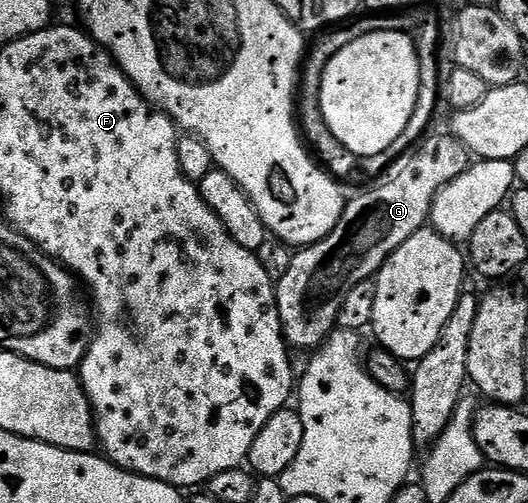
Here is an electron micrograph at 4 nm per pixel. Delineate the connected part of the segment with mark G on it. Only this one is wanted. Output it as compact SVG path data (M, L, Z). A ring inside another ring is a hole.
M433 134L427 135L405 157L404 163L397 169L399 172L387 184L382 184L379 188L372 189L371 192L362 192L355 200L347 199L346 208L342 211L338 225L320 242L295 251L298 253L291 258L290 265L287 266L286 273L282 276L282 281L279 279L276 284L278 317L282 323L282 335L286 337L287 345L291 349L317 350L322 347L327 336L334 331L337 325L340 306L344 302L348 290L352 290L352 286L356 286L360 282L371 279L381 268L382 263L398 247L404 242L408 242L408 238L412 238L412 234L427 227L433 200L438 192L444 190L453 179L464 174L471 163L470 153L456 137L443 134L437 140Z

